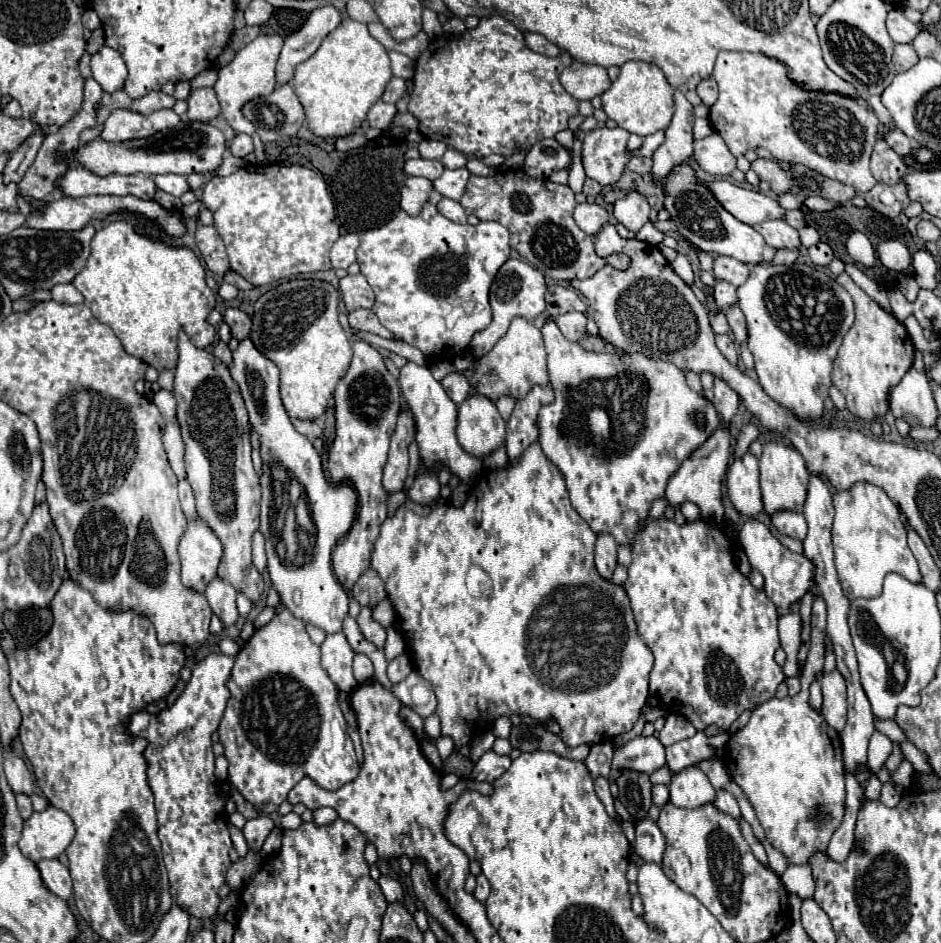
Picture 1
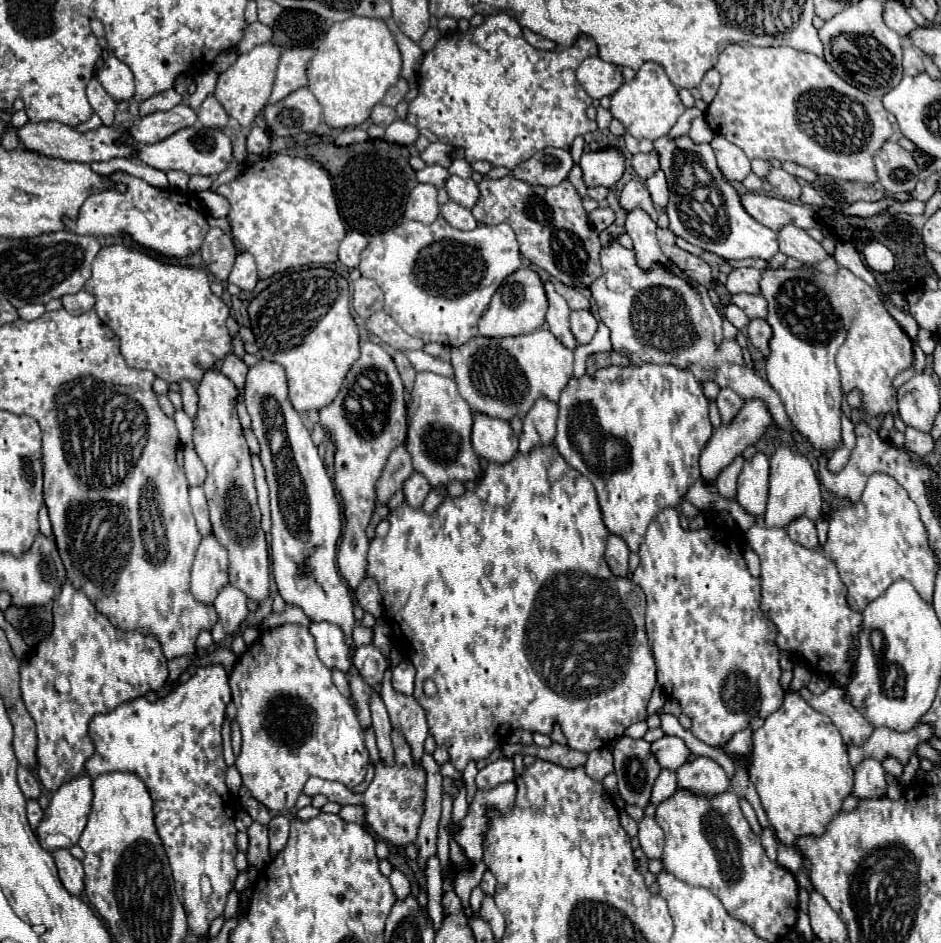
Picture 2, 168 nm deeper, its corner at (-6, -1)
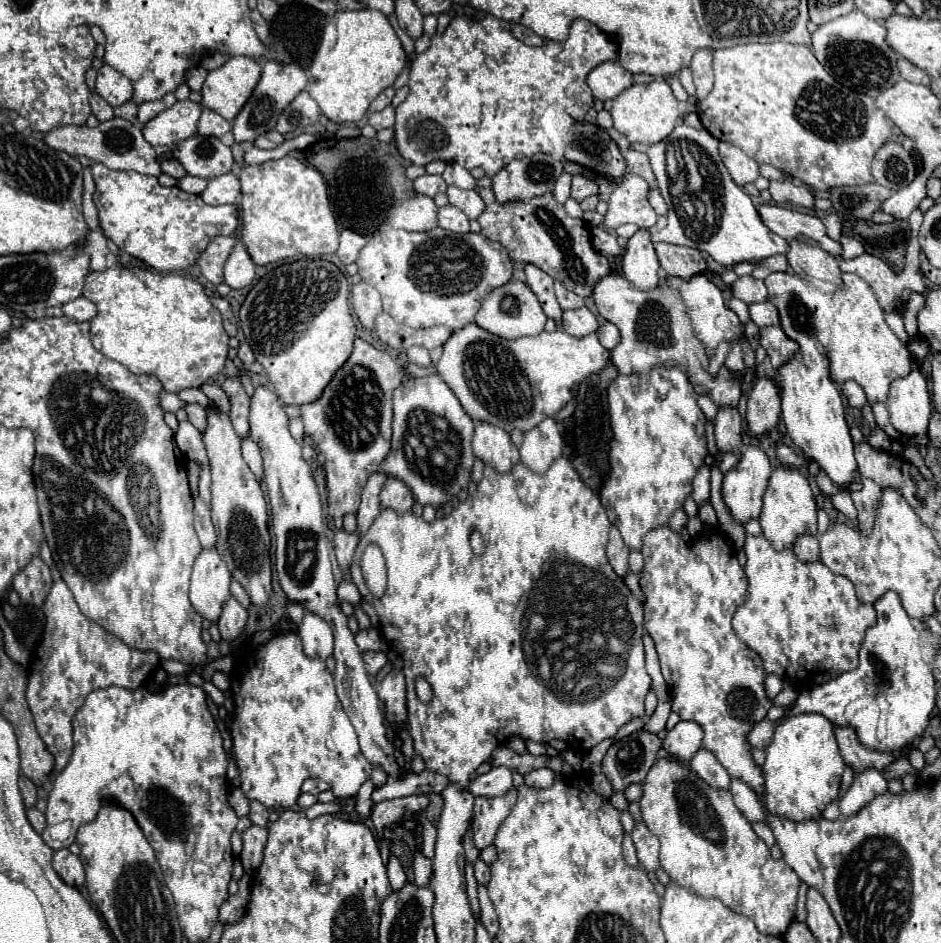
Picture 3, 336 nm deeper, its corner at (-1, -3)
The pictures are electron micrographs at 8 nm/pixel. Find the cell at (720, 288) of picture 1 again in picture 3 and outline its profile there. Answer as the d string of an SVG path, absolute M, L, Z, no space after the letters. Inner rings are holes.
M761 301L761 303L755 303L755 305L749 305L749 315L751 315L751 321L757 327L779 325L779 313L777 313L775 305L769 303L769 301Z

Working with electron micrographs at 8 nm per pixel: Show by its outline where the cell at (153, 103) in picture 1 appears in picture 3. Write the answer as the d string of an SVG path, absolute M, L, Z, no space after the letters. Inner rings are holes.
M167 93L167 95L165 95L163 99L159 99L159 101L141 103L141 105L139 105L139 121L141 121L141 123L147 123L147 121L149 121L149 119L153 119L157 113L161 113L161 111L169 109L175 101L177 101L177 99L175 99L175 95L173 95L173 93Z

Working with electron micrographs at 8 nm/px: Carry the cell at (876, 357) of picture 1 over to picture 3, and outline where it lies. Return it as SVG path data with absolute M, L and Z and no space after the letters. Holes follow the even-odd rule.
M843 273L841 279L843 279L841 293L849 301L849 309L845 313L847 321L841 323L839 331L837 329L833 331L831 345L827 349L831 361L831 379L839 385L853 379L863 387L869 403L877 403L877 401L883 403L887 401L889 385L911 371L909 351L897 339L897 335L887 327L883 319L883 309L879 309L879 303L875 301L871 287L861 277L855 277L853 273Z

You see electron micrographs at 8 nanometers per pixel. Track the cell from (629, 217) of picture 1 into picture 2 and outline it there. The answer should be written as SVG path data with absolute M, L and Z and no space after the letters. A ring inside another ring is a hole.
M630 211L626 217L626 233L634 243L636 263L642 271L648 271L654 265L666 265L666 257L660 251L656 239L656 223L644 215L644 211Z

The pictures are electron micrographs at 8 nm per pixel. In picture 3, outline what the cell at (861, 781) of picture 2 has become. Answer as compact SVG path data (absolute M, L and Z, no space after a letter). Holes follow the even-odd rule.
M863 769L847 789L847 793L839 799L839 809L843 817L857 813L867 801L877 797L879 793L887 791L887 781L877 769Z

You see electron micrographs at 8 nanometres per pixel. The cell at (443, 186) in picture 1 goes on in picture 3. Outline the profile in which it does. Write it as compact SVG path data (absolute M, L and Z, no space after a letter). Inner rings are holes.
M451 185L447 189L447 197L449 197L449 203L459 207L469 219L477 219L485 209L485 203L475 189L459 189Z

